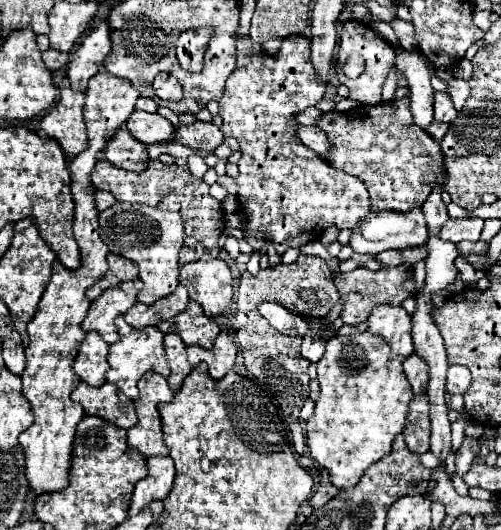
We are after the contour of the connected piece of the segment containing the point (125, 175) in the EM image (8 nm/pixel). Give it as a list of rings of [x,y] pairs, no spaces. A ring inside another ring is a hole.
[[[108,160],[96,162],[92,170],[92,184],[98,190],[106,190],[114,194],[120,202],[142,202],[150,206],[158,206],[162,210],[178,210],[184,220],[184,246],[180,252],[180,264],[196,262],[204,254],[218,256],[218,238],[224,230],[224,212],[222,204],[208,194],[208,184],[200,178],[194,178],[186,166],[166,166],[160,160],[148,160],[146,170],[142,172],[126,172],[122,168],[114,168]]]

